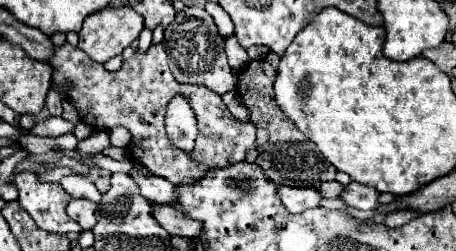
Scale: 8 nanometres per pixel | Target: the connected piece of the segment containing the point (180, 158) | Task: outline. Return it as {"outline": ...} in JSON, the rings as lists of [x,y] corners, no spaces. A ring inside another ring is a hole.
{"outline":[[[70,43],[56,47],[52,65],[54,87],[60,91],[64,81],[72,83],[66,95],[84,123],[102,129],[118,125],[126,127],[132,133],[128,155],[150,173],[164,177],[174,185],[194,183],[196,179],[202,179],[210,169],[230,167],[238,161],[244,161],[246,151],[256,143],[256,127],[252,123],[236,121],[218,93],[202,85],[182,85],[174,81],[168,67],[168,55],[160,43],[152,43],[146,53],[140,53],[136,49],[136,53],[114,73],[108,73],[102,63],[92,61],[88,55],[84,55],[84,51],[72,47]],[[176,95],[184,95],[188,99],[198,121],[196,149],[192,155],[174,147],[164,129],[166,107]]]}

